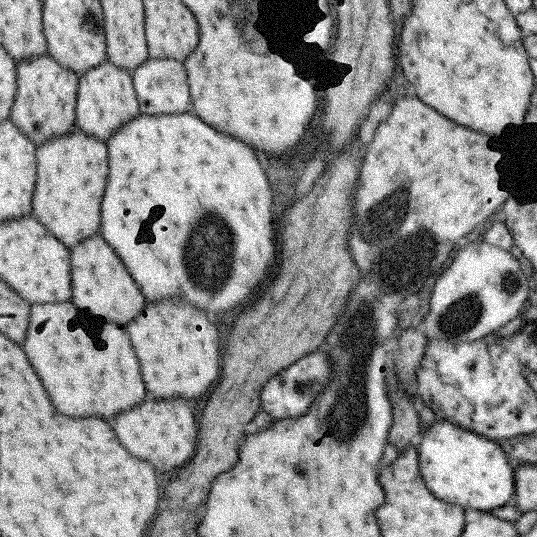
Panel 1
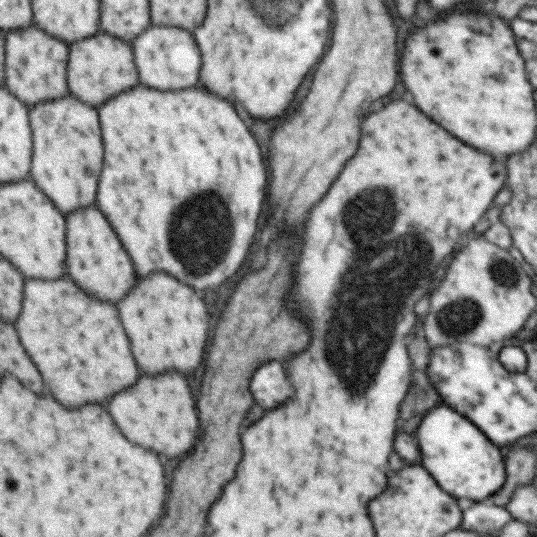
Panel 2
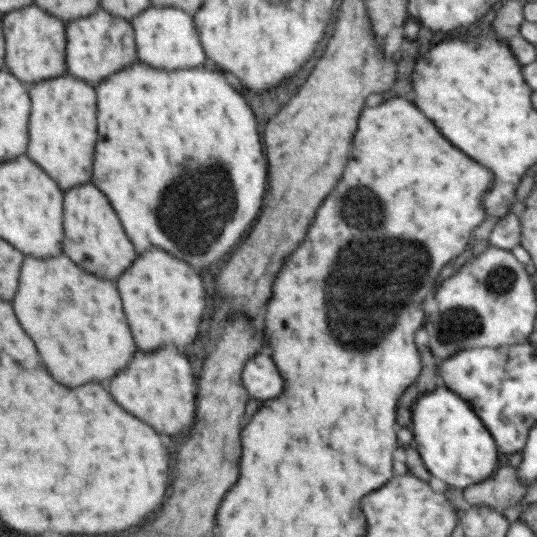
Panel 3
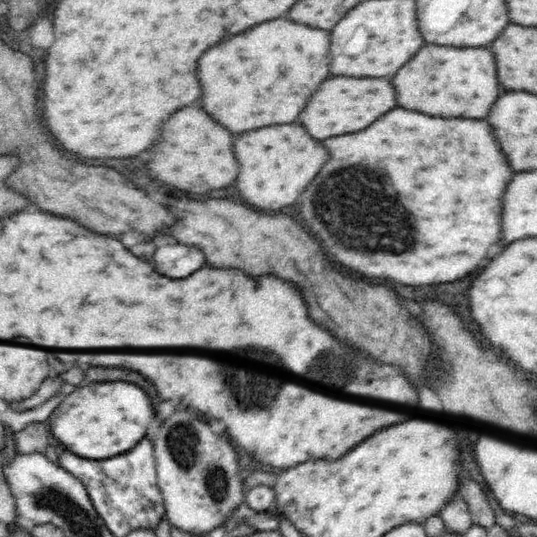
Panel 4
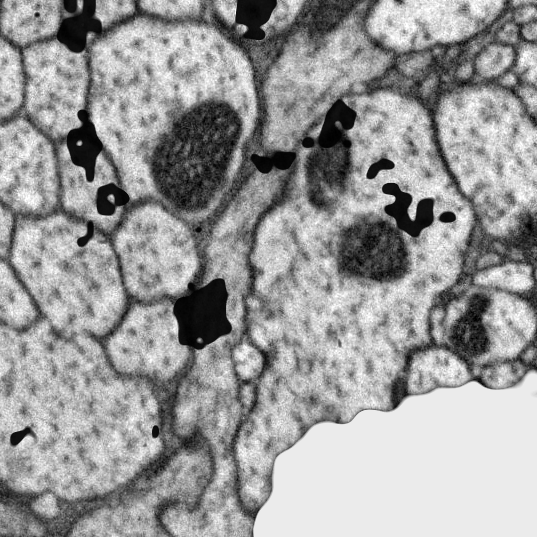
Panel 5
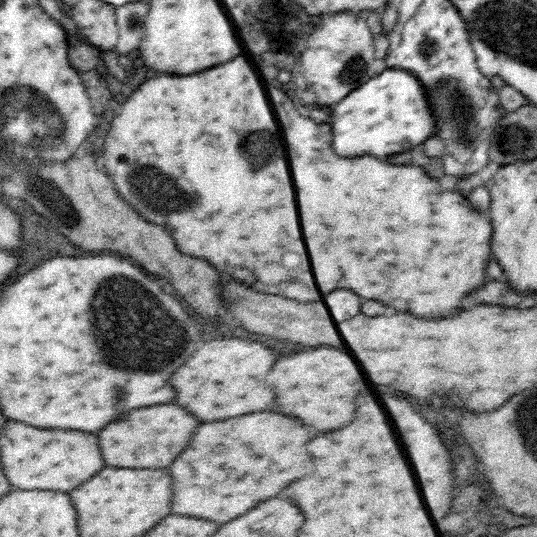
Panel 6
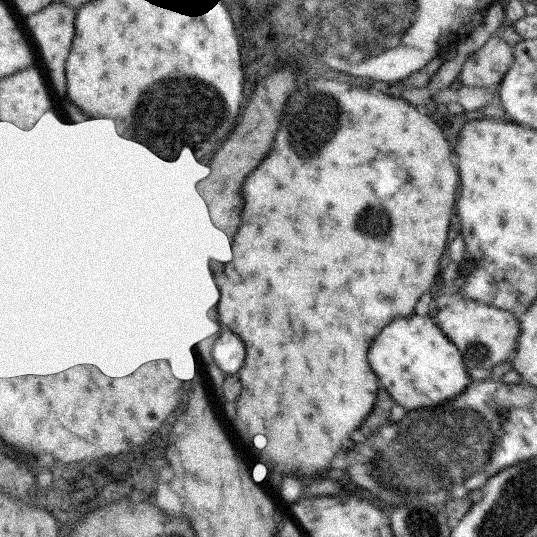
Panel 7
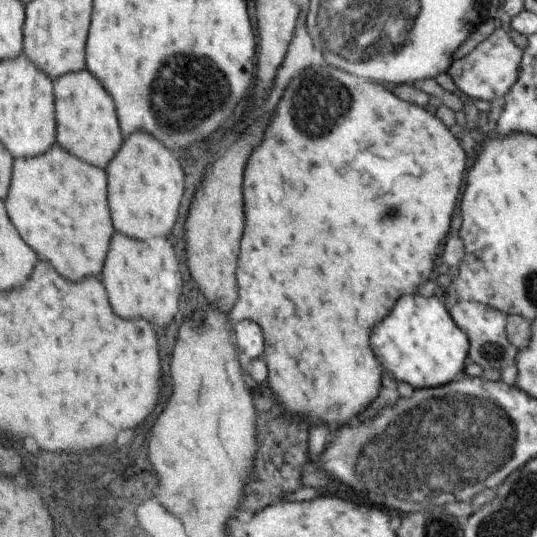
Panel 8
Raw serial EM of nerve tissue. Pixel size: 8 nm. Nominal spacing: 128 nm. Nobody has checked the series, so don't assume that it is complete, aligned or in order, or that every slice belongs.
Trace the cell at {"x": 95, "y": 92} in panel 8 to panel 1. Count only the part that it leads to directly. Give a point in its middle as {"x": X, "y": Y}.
{"x": 104, "y": 290}

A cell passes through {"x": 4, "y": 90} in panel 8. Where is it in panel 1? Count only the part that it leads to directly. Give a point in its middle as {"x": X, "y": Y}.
{"x": 32, "y": 261}

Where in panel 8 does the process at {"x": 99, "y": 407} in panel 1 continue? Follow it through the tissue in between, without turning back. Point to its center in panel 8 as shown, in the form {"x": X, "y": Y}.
{"x": 63, "y": 205}

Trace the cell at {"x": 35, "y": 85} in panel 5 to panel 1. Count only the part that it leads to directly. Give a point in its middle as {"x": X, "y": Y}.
{"x": 70, "y": 187}

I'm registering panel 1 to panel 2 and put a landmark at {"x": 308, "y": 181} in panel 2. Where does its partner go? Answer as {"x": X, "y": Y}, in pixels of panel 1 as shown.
{"x": 319, "y": 192}

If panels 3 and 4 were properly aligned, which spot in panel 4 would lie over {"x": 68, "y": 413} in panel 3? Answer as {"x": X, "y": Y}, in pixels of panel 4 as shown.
{"x": 149, "y": 61}

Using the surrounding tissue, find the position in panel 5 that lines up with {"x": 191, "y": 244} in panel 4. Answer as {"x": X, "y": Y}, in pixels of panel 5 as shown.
{"x": 237, "y": 359}

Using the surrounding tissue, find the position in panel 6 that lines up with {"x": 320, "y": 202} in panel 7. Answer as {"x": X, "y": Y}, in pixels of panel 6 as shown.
{"x": 213, "y": 194}

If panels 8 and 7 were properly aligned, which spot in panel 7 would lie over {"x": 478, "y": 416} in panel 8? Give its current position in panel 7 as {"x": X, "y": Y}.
{"x": 469, "y": 421}

